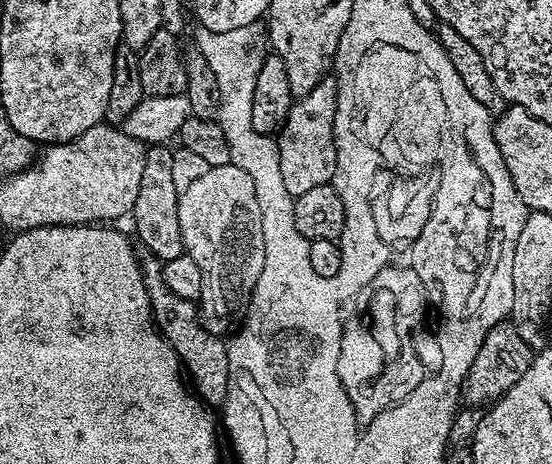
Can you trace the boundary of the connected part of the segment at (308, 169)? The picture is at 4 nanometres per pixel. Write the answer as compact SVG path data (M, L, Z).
M328 76L304 98L292 105L283 129L277 135L279 155L281 156L281 176L285 179L285 189L297 199L305 192L313 192L313 188L328 185L335 177L337 168L337 148L335 147L335 113L337 112L338 88L334 77Z

